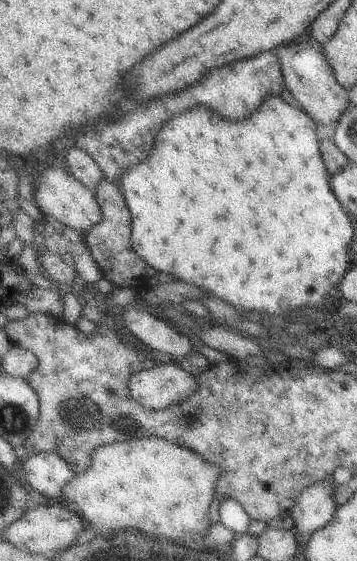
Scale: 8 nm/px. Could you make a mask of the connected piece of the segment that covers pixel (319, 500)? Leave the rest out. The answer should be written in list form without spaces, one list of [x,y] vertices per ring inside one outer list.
[[[323,480],[307,488],[296,503],[291,517],[296,523],[295,529],[303,544],[306,544],[317,530],[325,528],[337,514],[339,504],[335,502],[333,492],[335,492],[335,484]]]

